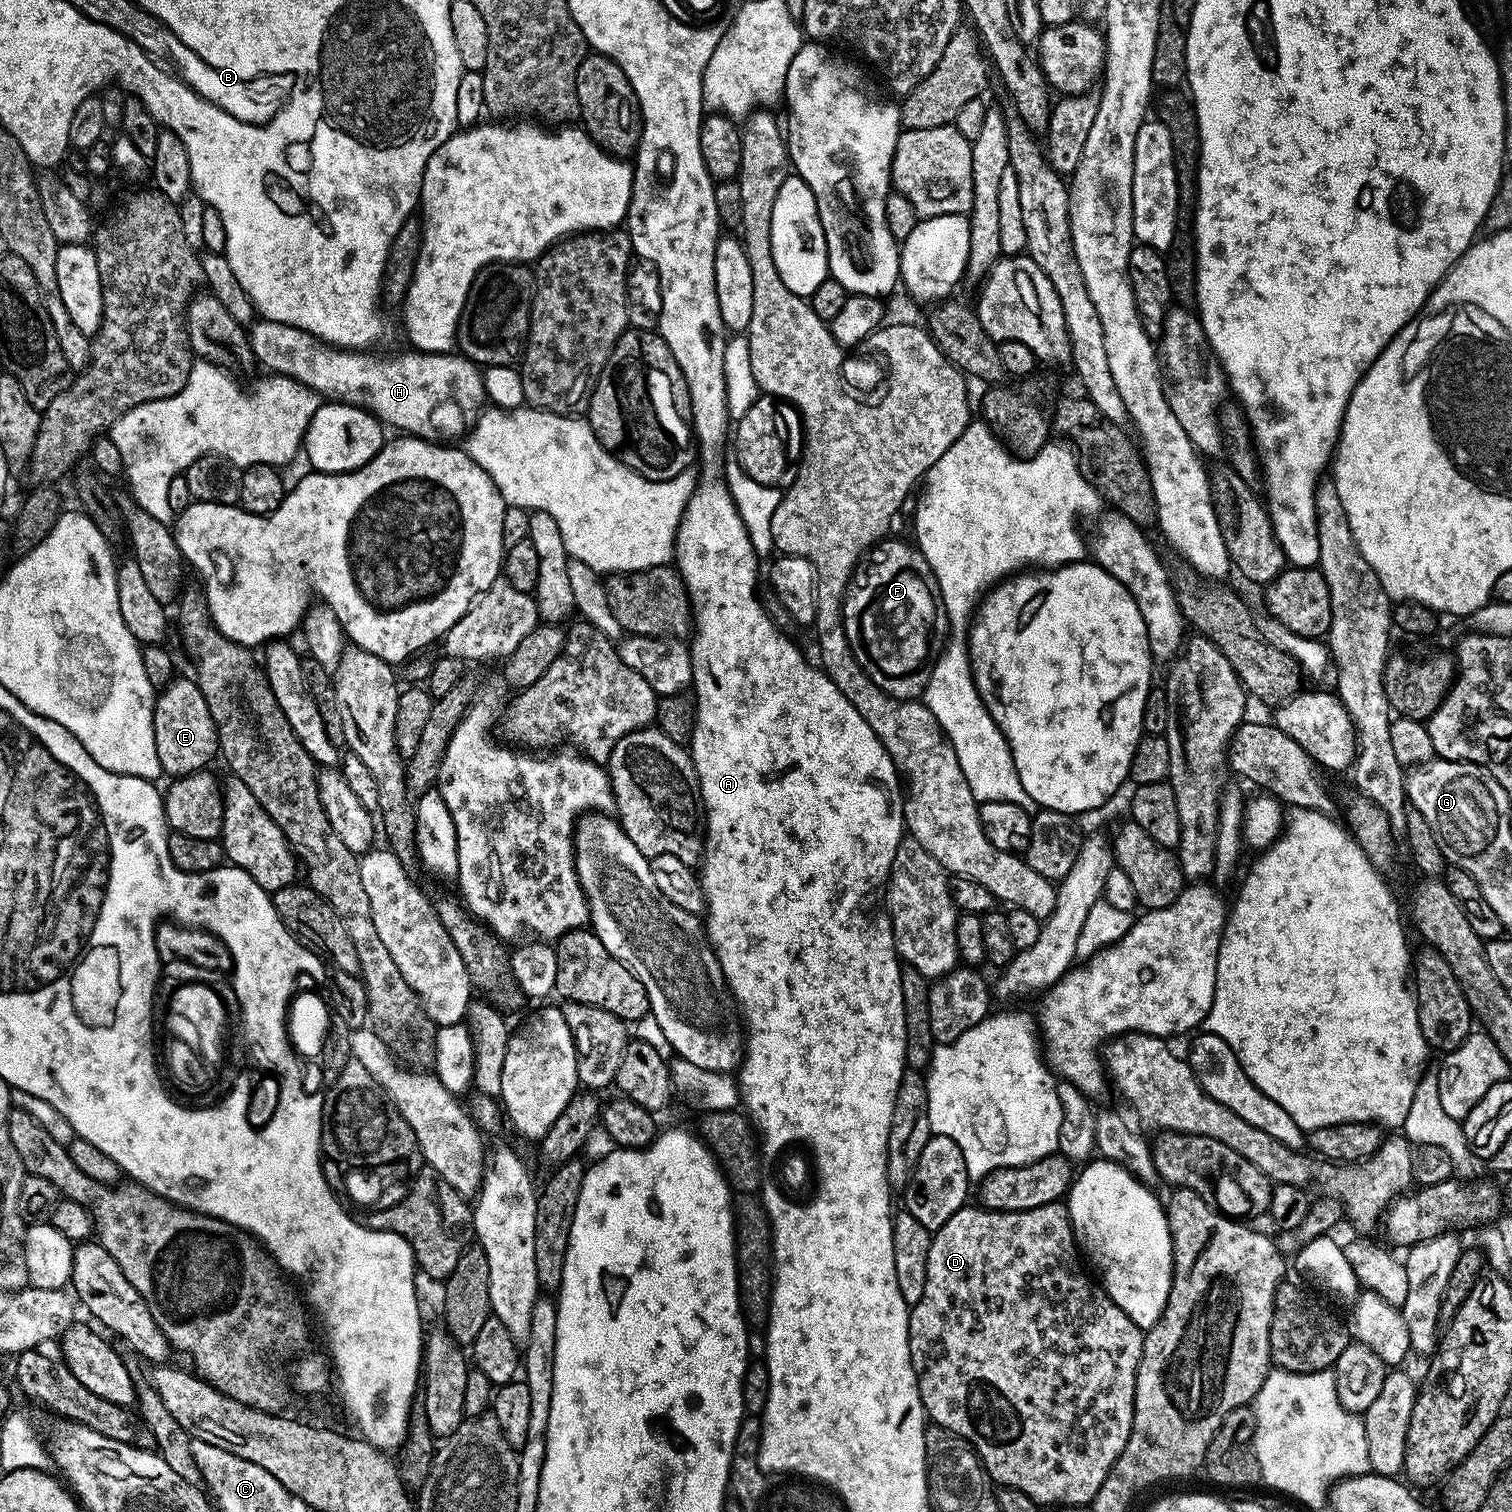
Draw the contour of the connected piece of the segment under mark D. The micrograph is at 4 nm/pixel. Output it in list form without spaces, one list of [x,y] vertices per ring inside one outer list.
[[[1057,1202],[1054,1204],[1047,1204],[1046,1206],[1038,1206],[1034,1210],[1022,1210],[1021,1212],[994,1212],[991,1208],[983,1206],[975,1207],[976,1208],[965,1206],[960,1208],[944,1225],[942,1225],[942,1227],[935,1229],[932,1237],[932,1245],[930,1246],[930,1254],[926,1258],[926,1290],[922,1290],[922,1298],[917,1304],[911,1305],[908,1314],[910,1354],[912,1355],[912,1365],[916,1371],[918,1390],[920,1391],[922,1402],[924,1403],[924,1411],[927,1419],[933,1424],[937,1424],[946,1430],[950,1430],[954,1434],[958,1434],[963,1440],[967,1440],[968,1443],[975,1448],[976,1455],[979,1456],[980,1460],[983,1462],[989,1477],[991,1477],[997,1485],[1013,1488],[1014,1490],[1022,1490],[1022,1494],[1026,1494],[1035,1504],[1041,1506],[1047,1506],[1047,1504],[1057,1504],[1057,1506],[1063,1506],[1065,1504],[1091,1505],[1092,1499],[1098,1494],[1102,1482],[1106,1482],[1106,1478],[1110,1474],[1114,1462],[1120,1457],[1122,1450],[1126,1446],[1126,1442],[1130,1438],[1132,1415],[1134,1414],[1136,1375],[1138,1374],[1140,1359],[1142,1358],[1144,1332],[1138,1326],[1134,1326],[1134,1322],[1130,1322],[1130,1318],[1126,1318],[1126,1314],[1122,1314],[1122,1310],[1118,1310],[1118,1306],[1114,1306],[1114,1302],[1104,1293],[1103,1287],[1101,1287],[1099,1283],[1093,1282],[1093,1284],[1091,1284],[1091,1282],[1088,1281],[1088,1276],[1084,1273],[1085,1265],[1082,1263],[1082,1256],[1078,1251],[1076,1235],[1072,1232],[1072,1223],[1068,1217],[1067,1203]]]

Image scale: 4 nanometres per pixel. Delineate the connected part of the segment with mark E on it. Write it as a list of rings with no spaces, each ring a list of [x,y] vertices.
[[[177,675],[168,685],[155,693],[152,701],[152,721],[154,722],[154,746],[158,746],[158,762],[165,777],[188,776],[209,767],[212,759],[217,759],[220,743],[210,718],[210,706],[196,685],[195,679]]]

